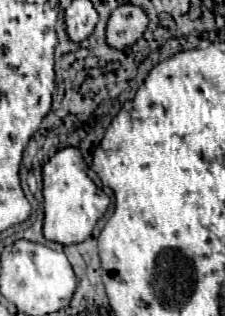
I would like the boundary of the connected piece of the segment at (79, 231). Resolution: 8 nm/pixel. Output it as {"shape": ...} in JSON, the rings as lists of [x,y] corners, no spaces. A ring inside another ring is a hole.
{"shape":[[[76,147],[60,149],[44,165],[44,237],[62,245],[82,243],[108,209],[108,195],[86,175],[86,163]]]}

